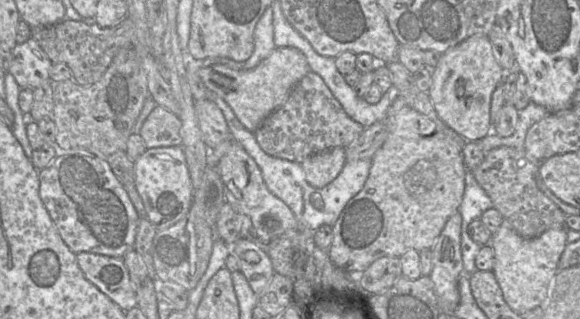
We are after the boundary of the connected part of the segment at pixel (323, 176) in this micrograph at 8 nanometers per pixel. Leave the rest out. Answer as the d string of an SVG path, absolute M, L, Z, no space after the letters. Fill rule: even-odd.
M334 147L312 154L301 162L307 182L315 188L323 188L341 172L345 163L345 148Z

